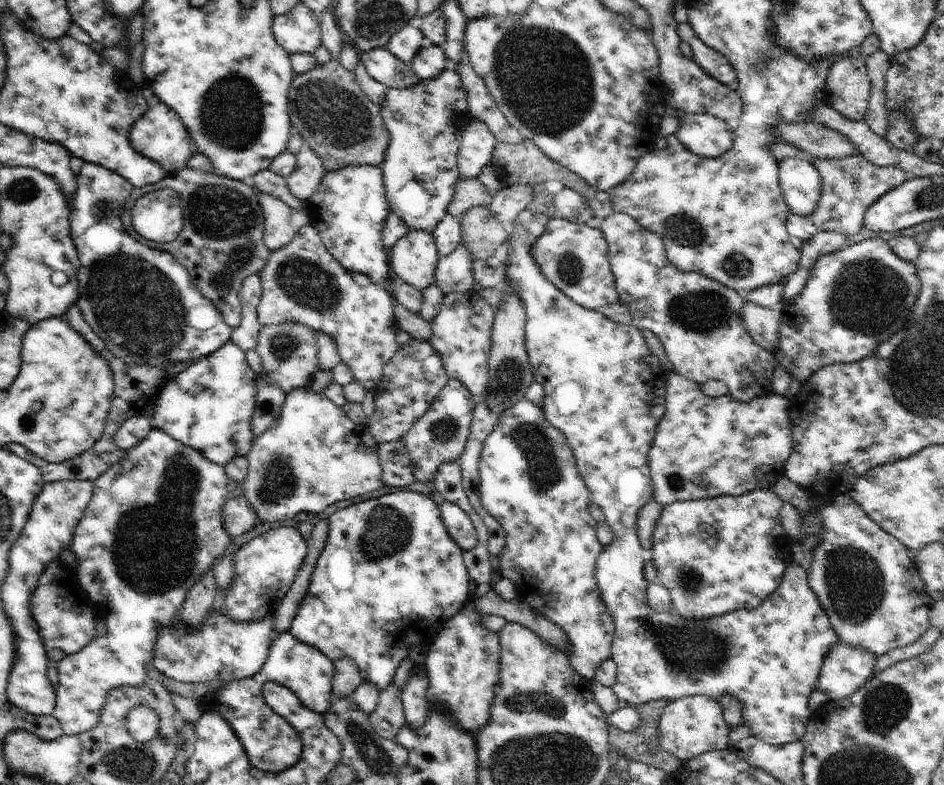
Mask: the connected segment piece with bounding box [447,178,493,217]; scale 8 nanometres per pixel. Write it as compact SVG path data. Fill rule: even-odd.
M469 178L455 185L455 193L448 205L447 212L459 217L473 206L490 206L493 198L477 178Z

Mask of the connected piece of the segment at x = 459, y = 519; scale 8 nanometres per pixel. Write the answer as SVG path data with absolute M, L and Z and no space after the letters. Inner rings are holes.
M444 501L439 509L443 523L454 542L463 552L472 550L479 540L470 517L457 504L450 501Z

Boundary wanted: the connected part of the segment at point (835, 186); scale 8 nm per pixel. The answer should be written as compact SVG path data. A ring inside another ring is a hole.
M860 153L841 159L816 157L812 164L821 174L822 179L822 196L818 206L807 217L790 213L785 222L789 236L796 236L802 241L808 240L822 231L839 232L846 236L858 234L863 228L863 218L868 207L883 194L890 192L890 189L913 178L911 174L900 167L881 167L872 164Z

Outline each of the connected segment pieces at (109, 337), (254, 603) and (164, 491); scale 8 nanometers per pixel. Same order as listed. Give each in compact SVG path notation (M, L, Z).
M96 163L82 165L69 216L70 236L81 262L77 274L79 297L75 303L108 350L126 364L168 368L174 363L208 357L231 340L233 328L226 324L211 300L192 286L188 271L174 256L161 248L154 250L141 245L124 230L122 211L133 190L133 184L117 172Z
M291 526L272 528L241 546L235 552L235 573L225 592L224 610L230 618L250 622L275 615L306 558L308 547L301 532Z
M152 428L149 435L139 442L139 445L134 446L129 451L125 451L125 457L119 463L114 463L106 472L102 473L94 481L94 492L92 498L83 512L77 528L74 531L70 550L76 556L77 570L76 574L82 588L89 594L89 597L97 605L100 611L100 616L107 626L107 634L104 637L96 637L88 646L85 646L77 653L65 656L57 666L59 676L59 685L55 690L55 707L51 715L60 723L64 735L76 735L92 730L99 724L103 708L109 692L112 689L122 687L123 685L140 686L144 681L148 680L146 675L146 665L148 662L153 662L154 645L157 632L162 627L167 627L178 620L179 611L185 601L189 588L192 588L196 581L207 571L207 568L214 564L220 555L228 548L228 545L233 542L230 535L223 525L222 509L230 496L232 483L230 482L226 469L223 466L210 462L201 452L195 448L185 445L183 442L172 438L167 432L161 428Z

